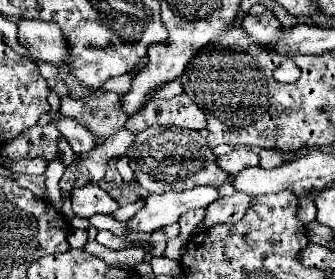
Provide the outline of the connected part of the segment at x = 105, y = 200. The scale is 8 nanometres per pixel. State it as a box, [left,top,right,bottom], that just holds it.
[70,184,118,218]

